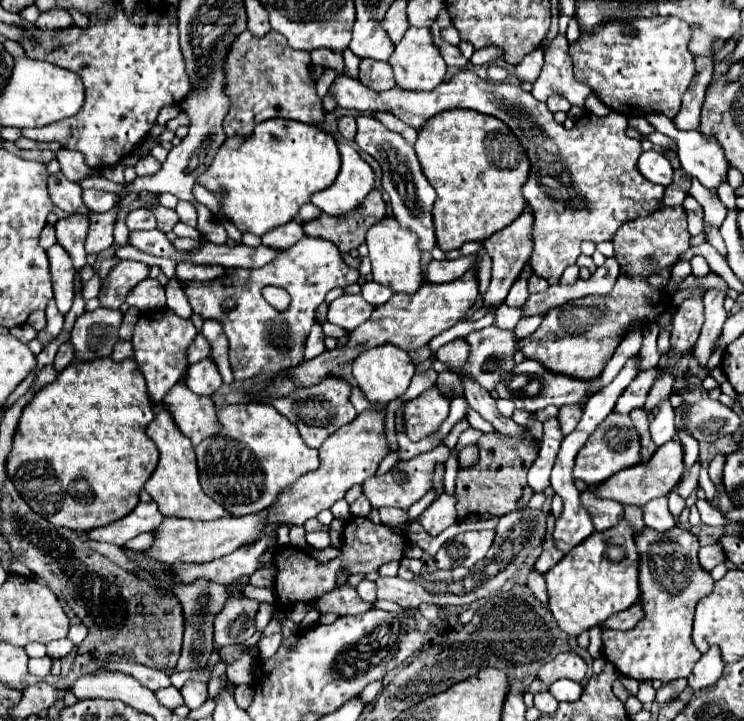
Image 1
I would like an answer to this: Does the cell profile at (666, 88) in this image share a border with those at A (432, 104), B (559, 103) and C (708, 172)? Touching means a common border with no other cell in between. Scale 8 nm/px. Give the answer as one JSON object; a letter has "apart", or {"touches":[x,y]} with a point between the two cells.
{"A":{"touches":[620,113]},"B":"apart","C":{"touches":[659,113]}}

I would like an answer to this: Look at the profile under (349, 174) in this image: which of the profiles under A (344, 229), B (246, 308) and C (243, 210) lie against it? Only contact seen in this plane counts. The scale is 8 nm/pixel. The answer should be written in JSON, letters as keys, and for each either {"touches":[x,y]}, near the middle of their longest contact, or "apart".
{"A":{"touches":[352,209]},"B":"apart","C":{"touches":[337,174]}}

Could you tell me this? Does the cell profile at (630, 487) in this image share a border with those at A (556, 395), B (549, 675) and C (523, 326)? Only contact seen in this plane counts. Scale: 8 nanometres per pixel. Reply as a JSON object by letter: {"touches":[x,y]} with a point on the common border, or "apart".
{"A":"apart","B":"apart","C":"apart"}

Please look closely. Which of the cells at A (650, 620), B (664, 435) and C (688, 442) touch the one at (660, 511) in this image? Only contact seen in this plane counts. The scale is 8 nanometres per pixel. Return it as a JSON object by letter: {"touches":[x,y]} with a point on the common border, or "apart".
{"A":{"touches":[660,531]},"B":"apart","C":"apart"}

